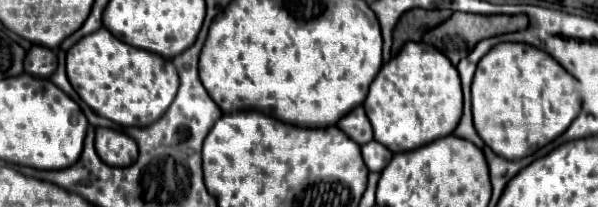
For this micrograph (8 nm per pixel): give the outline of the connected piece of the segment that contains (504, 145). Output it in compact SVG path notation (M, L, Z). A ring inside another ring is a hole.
M498 43L498 47L492 47L478 63L478 69L474 73L472 81L472 95L474 95L474 127L482 141L492 149L498 151L504 159L522 159L538 151L540 147L554 141L558 135L562 135L570 123L576 119L582 99L580 99L580 83L574 79L554 57L548 53L534 49L532 45L522 43Z

